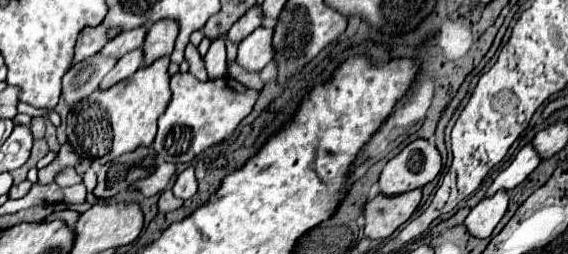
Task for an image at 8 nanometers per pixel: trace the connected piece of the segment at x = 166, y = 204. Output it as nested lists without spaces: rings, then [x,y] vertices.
[[[166,189],[166,191],[162,191],[162,193],[160,193],[158,209],[160,209],[162,213],[166,213],[166,211],[174,211],[174,209],[178,209],[180,205],[182,205],[182,199],[176,199],[176,197],[172,195],[172,191],[170,191],[170,189]]]

